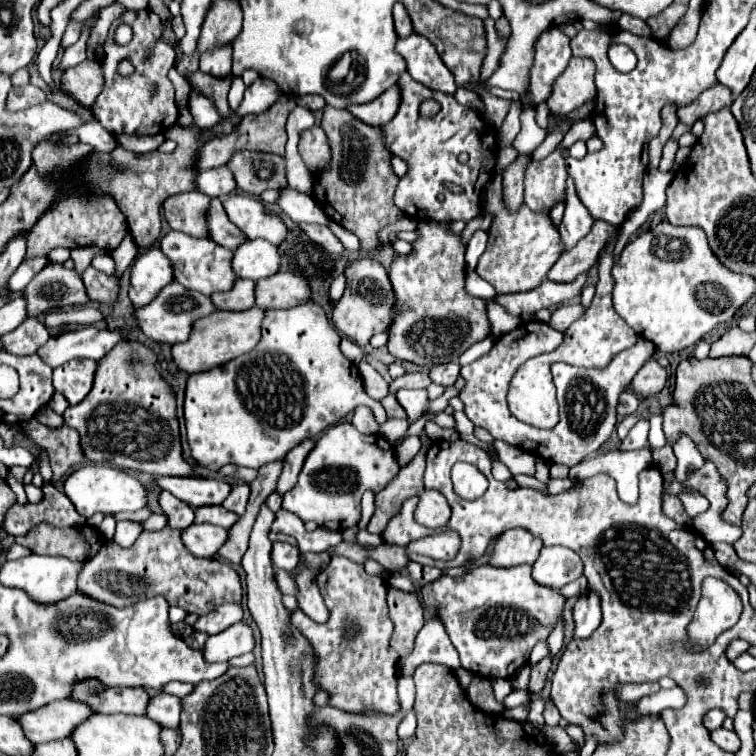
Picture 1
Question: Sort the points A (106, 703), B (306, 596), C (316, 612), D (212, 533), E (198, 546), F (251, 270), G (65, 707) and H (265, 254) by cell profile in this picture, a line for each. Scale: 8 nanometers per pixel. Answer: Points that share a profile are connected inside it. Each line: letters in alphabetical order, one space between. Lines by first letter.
A
B C
D E
F H
G

